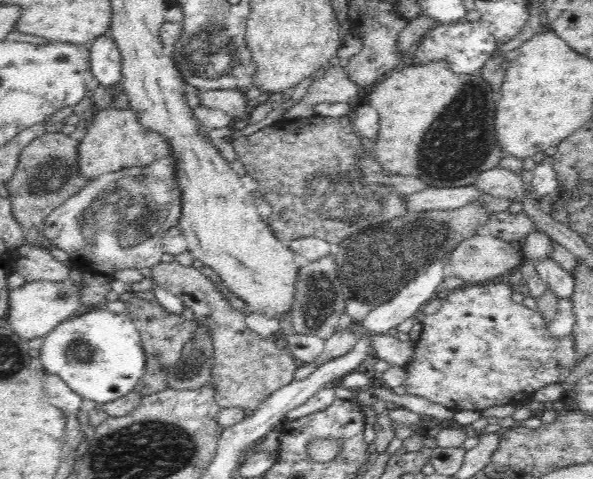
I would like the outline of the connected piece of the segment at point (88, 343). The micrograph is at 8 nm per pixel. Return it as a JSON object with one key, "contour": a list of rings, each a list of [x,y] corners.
{"contour":[[[92,309],[57,325],[51,333],[45,335],[43,341],[39,358],[44,372],[58,375],[75,393],[95,403],[116,401],[131,393],[146,371],[146,355],[142,348],[141,334],[128,313],[114,314],[108,310]]]}

